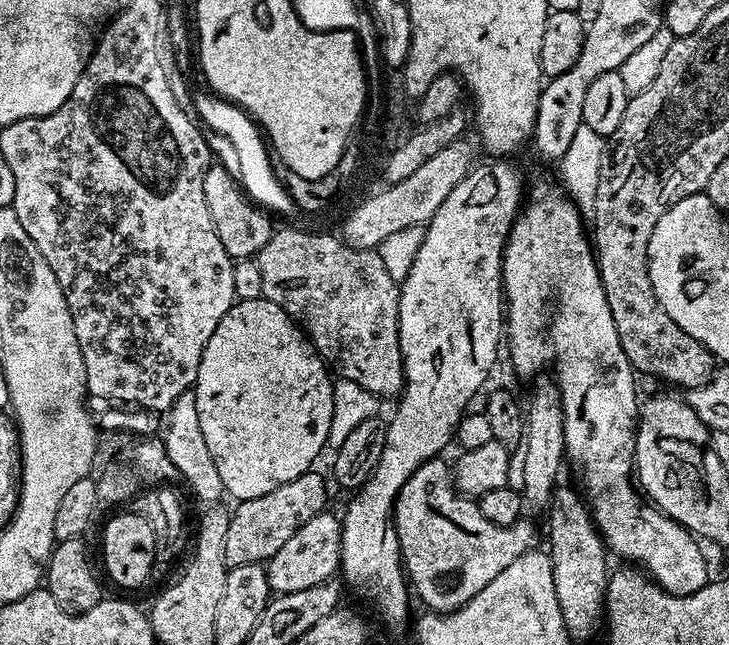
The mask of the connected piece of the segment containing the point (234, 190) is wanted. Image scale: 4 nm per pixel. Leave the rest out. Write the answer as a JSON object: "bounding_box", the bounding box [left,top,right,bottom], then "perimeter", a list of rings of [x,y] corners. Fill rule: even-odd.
{"bounding_box":[202,163,274,261],"perimeter":[[[209,163],[206,178],[202,178],[202,195],[206,198],[206,210],[210,210],[218,242],[222,242],[226,254],[231,256],[233,261],[255,258],[262,246],[270,242],[274,231],[271,220],[273,217],[253,201],[238,183],[237,177],[228,173],[221,164]]]}

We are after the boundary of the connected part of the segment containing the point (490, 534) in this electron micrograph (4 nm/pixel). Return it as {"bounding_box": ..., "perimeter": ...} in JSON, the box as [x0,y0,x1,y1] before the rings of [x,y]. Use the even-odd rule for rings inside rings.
{"bounding_box":[396,458,536,612],"perimeter":[[[444,458],[427,460],[402,486],[396,495],[396,533],[400,543],[400,559],[404,561],[404,570],[411,587],[420,595],[425,609],[433,612],[456,612],[478,590],[486,590],[510,562],[522,558],[522,554],[533,551],[536,544],[536,528],[528,518],[515,520],[510,526],[494,526],[486,514],[482,514],[479,503],[456,488],[453,469]]]}

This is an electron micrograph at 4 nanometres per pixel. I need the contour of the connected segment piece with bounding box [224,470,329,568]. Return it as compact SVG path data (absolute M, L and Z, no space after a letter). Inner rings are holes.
M307 471L302 473L294 482L286 482L278 486L278 490L270 490L270 494L262 494L262 498L250 498L239 501L231 509L226 530L226 550L224 560L229 568L242 566L246 562L264 564L271 560L282 545L290 542L310 518L325 511L328 504L328 484L319 472Z

